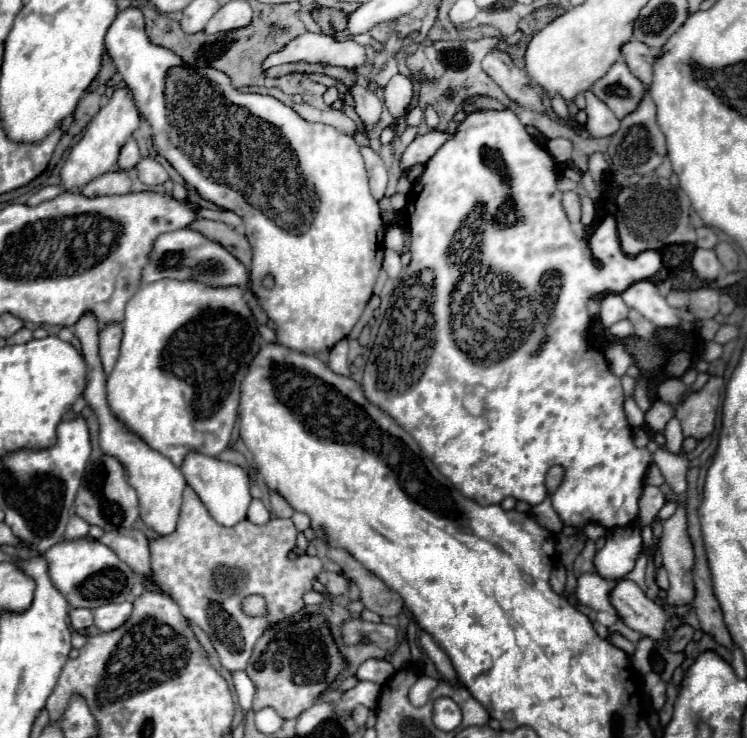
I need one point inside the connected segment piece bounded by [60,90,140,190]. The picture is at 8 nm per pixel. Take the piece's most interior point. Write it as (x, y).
(97, 152)

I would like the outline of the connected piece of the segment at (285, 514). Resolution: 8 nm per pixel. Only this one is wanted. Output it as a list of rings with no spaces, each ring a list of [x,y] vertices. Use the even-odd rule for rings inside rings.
[[[270,492],[270,508],[272,508],[272,514],[278,518],[290,518],[292,516],[290,504],[276,492]]]

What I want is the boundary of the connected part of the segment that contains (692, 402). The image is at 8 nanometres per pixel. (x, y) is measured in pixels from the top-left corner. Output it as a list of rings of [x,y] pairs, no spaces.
[[[712,376],[708,384],[692,392],[680,408],[676,408],[676,418],[682,424],[684,436],[692,436],[696,440],[706,438],[714,430],[714,418],[718,412],[718,394],[724,380],[718,376]]]

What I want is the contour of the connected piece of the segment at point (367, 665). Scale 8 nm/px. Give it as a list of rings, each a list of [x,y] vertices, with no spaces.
[[[386,658],[366,660],[366,662],[358,668],[358,678],[360,678],[360,680],[370,680],[370,682],[376,682],[376,684],[388,682],[394,674],[396,674],[396,668],[394,668]]]

